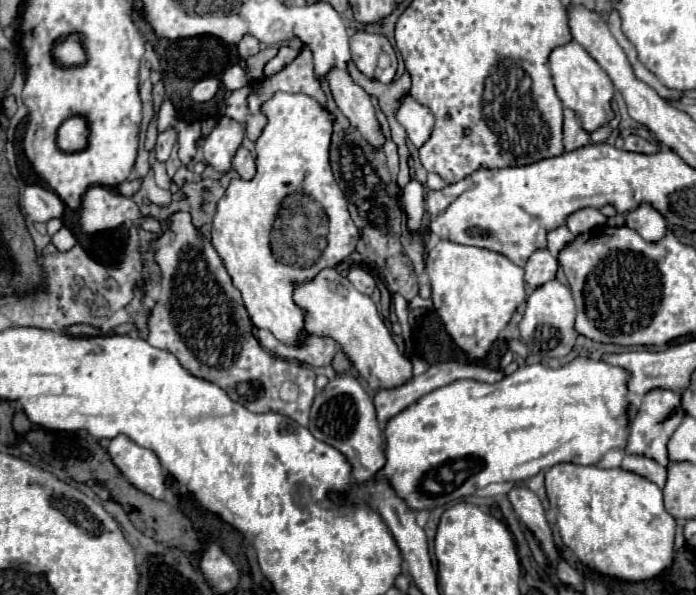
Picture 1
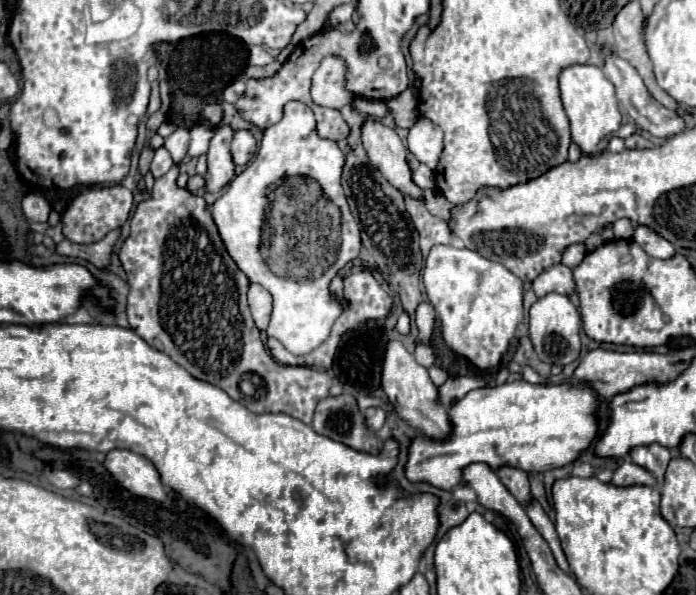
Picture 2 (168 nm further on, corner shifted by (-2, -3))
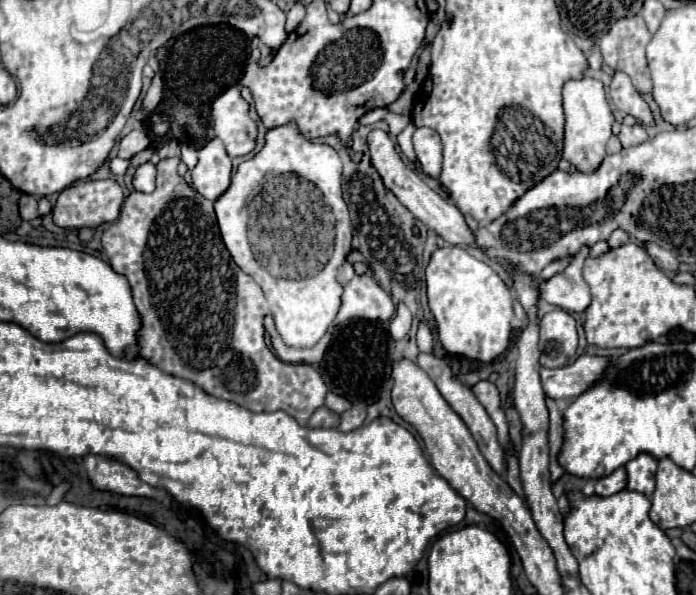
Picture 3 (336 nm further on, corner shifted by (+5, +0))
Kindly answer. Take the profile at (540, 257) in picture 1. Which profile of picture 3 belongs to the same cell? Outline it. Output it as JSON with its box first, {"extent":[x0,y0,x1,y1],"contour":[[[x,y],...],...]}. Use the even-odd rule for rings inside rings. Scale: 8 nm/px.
{"extent":[541,248,591,314],"contour":[[[583,248],[571,262],[571,266],[543,282],[541,286],[541,298],[547,300],[549,304],[567,310],[567,312],[577,312],[585,314],[585,310],[591,304],[591,294],[589,286],[583,278],[583,262],[589,254],[589,248]]]}

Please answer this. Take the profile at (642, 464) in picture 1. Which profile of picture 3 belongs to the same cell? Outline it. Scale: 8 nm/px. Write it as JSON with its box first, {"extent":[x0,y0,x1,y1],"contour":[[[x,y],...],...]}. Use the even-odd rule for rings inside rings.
{"extent":[595,468,627,496],"contour":[[[619,468],[619,470],[615,470],[613,474],[597,480],[597,484],[595,484],[595,494],[597,494],[597,496],[611,496],[611,494],[617,494],[617,492],[625,490],[625,484],[627,484],[625,468]]]}

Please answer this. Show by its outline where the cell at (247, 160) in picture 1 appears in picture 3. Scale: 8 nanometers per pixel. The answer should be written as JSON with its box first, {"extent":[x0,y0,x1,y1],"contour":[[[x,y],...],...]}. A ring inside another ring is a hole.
{"extent":[209,86,257,158],"contour":[[[231,86],[211,104],[209,120],[231,158],[247,156],[255,148],[257,124],[249,116],[249,104],[241,98],[239,86]]]}

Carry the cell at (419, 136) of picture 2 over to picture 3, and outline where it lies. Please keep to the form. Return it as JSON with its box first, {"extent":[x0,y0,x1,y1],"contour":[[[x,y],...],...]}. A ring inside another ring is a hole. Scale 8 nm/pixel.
{"extent":[413,128,441,178],"contour":[[[417,128],[413,134],[413,148],[417,154],[417,162],[429,178],[439,178],[441,174],[441,138],[431,128]]]}

